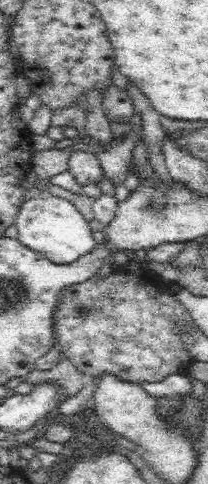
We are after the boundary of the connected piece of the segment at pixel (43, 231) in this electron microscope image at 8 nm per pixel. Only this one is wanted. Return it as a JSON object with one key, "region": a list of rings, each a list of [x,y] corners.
{"region":[[[52,190],[51,195],[38,194],[24,201],[17,213],[16,226],[18,240],[32,249],[41,252],[55,264],[70,264],[81,255],[95,249],[95,239],[91,236],[89,222],[81,215],[76,202],[69,195]]]}

